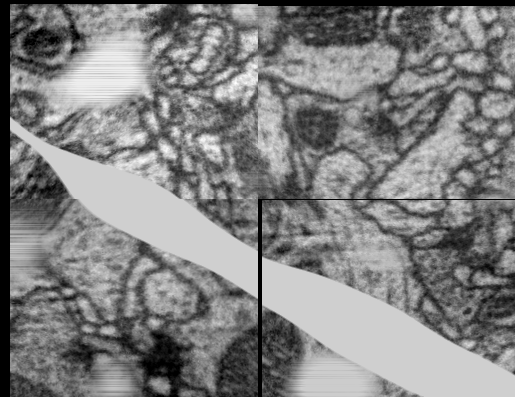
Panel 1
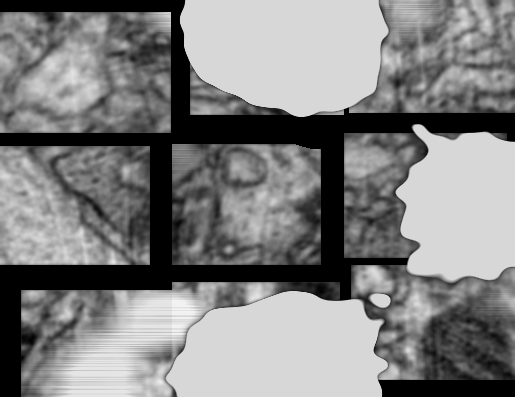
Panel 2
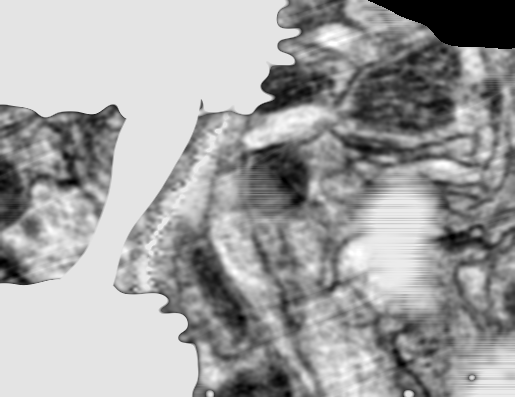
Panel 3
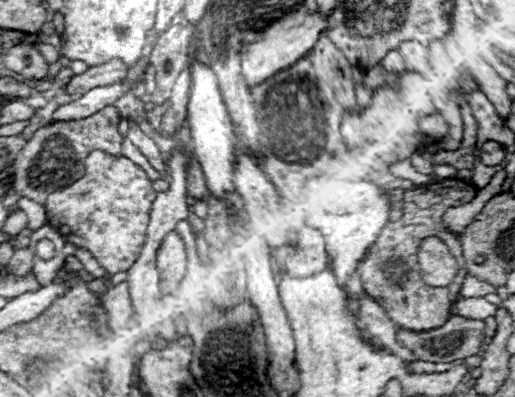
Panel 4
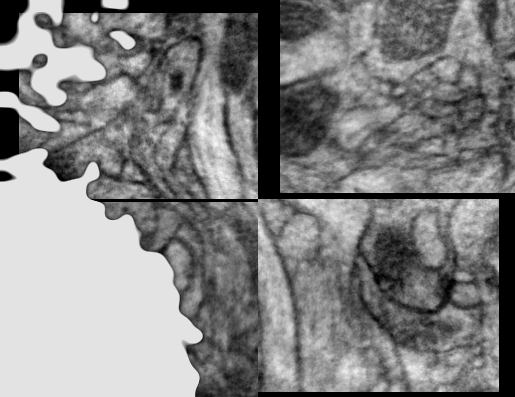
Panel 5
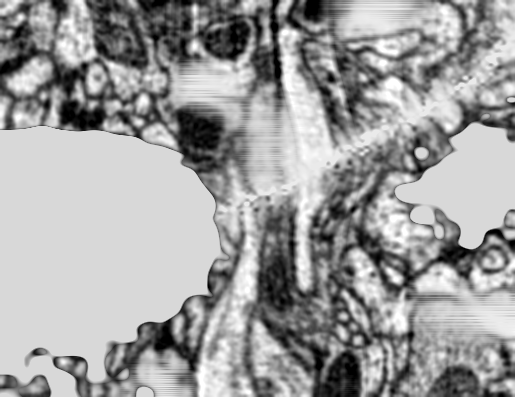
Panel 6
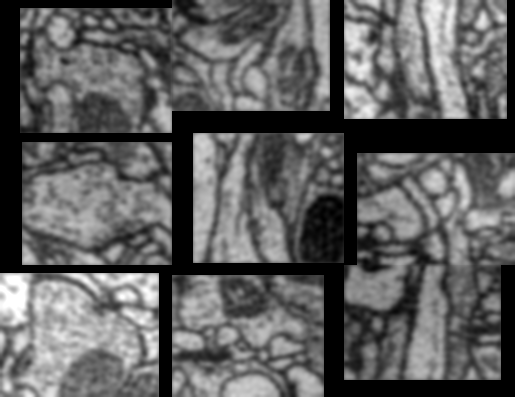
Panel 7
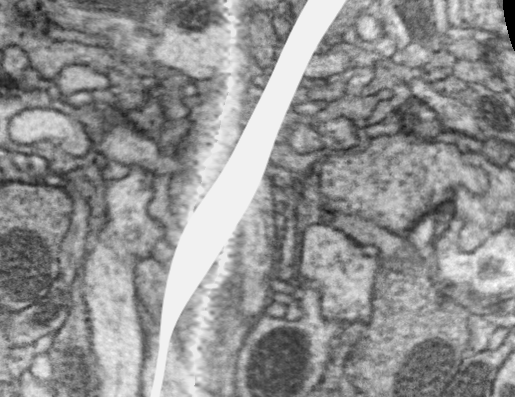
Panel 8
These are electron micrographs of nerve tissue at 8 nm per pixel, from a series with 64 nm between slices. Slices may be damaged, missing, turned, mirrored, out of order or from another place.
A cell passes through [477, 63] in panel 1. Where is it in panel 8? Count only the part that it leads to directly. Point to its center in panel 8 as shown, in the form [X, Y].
[15, 62]

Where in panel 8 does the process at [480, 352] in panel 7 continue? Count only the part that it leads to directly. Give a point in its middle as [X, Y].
[337, 133]

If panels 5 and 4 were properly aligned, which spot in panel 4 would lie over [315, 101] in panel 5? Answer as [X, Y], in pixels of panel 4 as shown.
[302, 94]

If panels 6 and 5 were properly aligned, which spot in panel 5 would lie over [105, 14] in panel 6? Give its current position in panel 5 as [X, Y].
[433, 16]

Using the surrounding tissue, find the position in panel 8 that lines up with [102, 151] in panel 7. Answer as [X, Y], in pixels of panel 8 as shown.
[390, 122]

